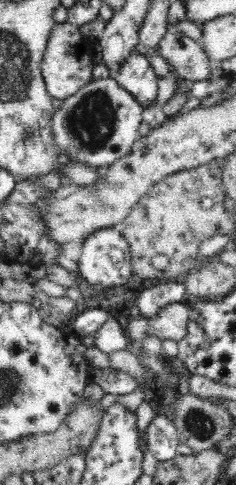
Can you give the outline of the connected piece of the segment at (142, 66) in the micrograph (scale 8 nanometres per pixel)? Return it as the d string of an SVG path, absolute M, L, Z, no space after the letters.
M132 51L118 69L115 81L141 105L154 102L158 96L158 78L144 54Z

